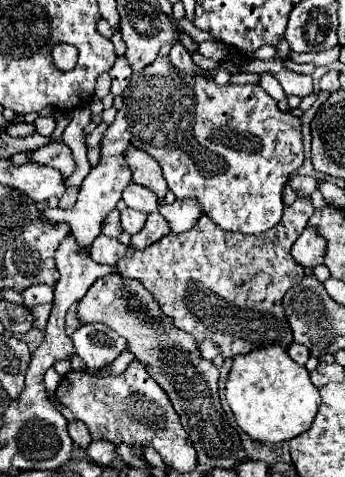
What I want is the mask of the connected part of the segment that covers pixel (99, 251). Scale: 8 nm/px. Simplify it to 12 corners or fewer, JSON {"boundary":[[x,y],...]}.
{"boundary":[[100,235],[90,257],[116,267],[128,247],[118,239]]}

